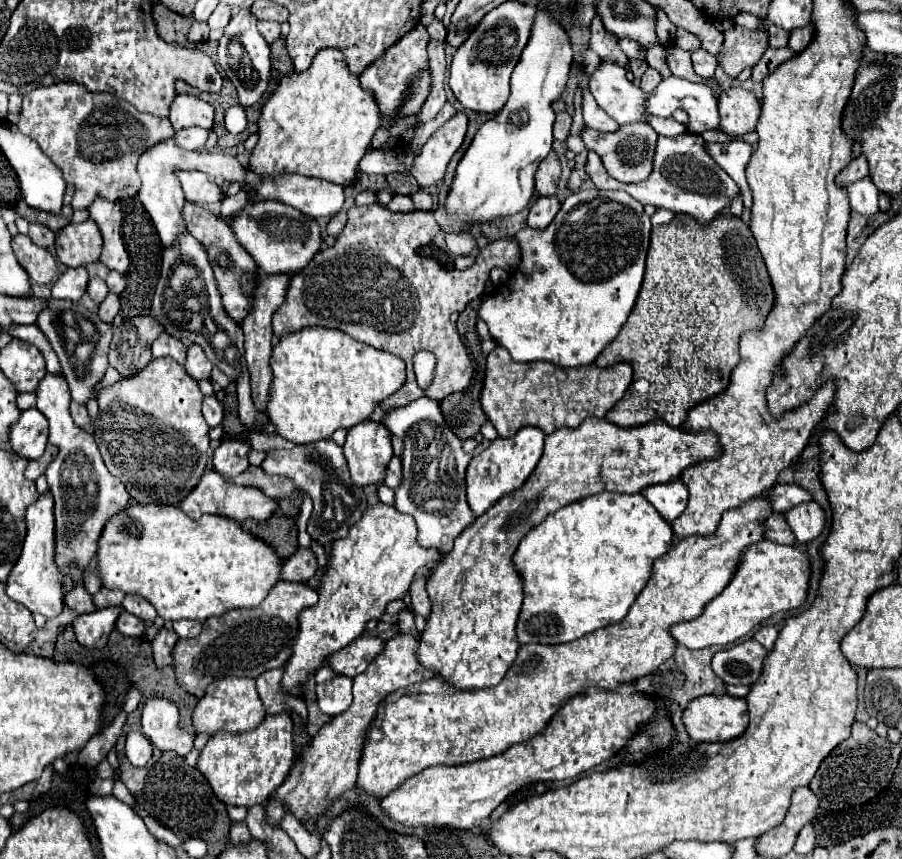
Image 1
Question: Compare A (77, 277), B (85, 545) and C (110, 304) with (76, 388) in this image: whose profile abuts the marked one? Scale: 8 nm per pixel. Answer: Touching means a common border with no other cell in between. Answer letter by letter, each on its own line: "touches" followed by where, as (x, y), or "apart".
A: touches (65, 299)
B: touches (68, 387)
C: touches (102, 319)

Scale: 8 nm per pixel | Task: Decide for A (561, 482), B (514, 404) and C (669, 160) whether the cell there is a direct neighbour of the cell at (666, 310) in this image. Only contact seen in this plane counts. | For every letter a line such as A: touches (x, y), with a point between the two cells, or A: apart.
A: touches (643, 424)
B: touches (627, 388)
C: touches (697, 222)

